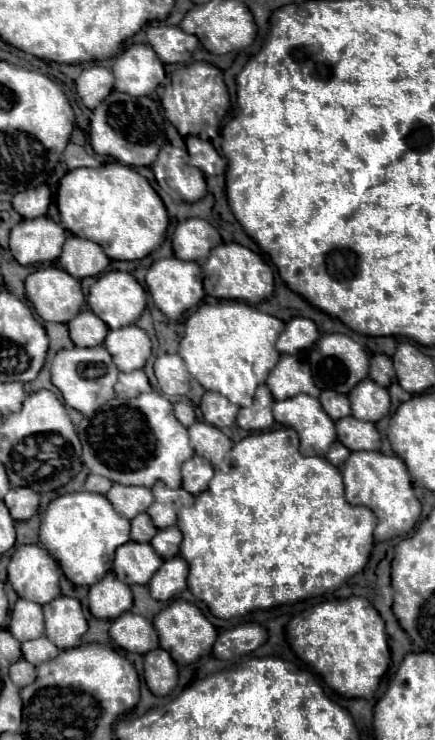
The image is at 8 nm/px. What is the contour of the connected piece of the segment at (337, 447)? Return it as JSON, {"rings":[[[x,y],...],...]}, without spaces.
{"rings":[[[334,441],[334,445],[330,447],[330,451],[326,453],[326,459],[336,465],[336,467],[342,467],[342,463],[346,461],[346,457],[350,455],[350,449],[346,449],[340,441]]]}

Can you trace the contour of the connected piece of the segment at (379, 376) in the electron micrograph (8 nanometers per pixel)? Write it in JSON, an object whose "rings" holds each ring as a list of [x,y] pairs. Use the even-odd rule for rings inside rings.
{"rings":[[[372,355],[370,357],[370,379],[378,381],[378,385],[390,385],[394,379],[394,369],[392,369],[392,359],[388,355]]]}

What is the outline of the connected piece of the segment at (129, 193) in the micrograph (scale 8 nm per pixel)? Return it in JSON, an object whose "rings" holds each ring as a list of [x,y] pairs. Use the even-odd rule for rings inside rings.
{"rings":[[[119,162],[98,165],[98,169],[72,169],[60,179],[58,187],[58,209],[60,209],[60,221],[62,227],[70,233],[90,239],[98,245],[102,245],[104,253],[112,261],[134,261],[150,255],[154,249],[158,249],[164,241],[166,227],[169,225],[169,216],[166,207],[158,193],[152,189],[146,177],[136,173],[132,167],[122,165]]]}

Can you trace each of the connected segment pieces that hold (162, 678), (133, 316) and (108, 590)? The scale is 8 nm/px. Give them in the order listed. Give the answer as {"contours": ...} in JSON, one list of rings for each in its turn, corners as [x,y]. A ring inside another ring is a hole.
{"contours":[[[[154,649],[144,655],[144,679],[154,695],[168,695],[178,683],[178,667],[170,653]]],[[[108,271],[90,287],[88,305],[110,329],[120,329],[132,325],[142,315],[146,291],[134,275]]],[[[106,573],[102,581],[90,587],[88,593],[90,613],[98,619],[114,619],[132,609],[132,591],[114,573]]]]}

